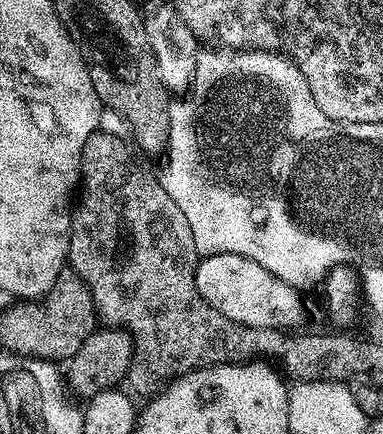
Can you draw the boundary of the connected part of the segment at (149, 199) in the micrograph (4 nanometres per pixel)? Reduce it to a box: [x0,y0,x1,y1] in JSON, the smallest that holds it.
[68,132,262,396]

